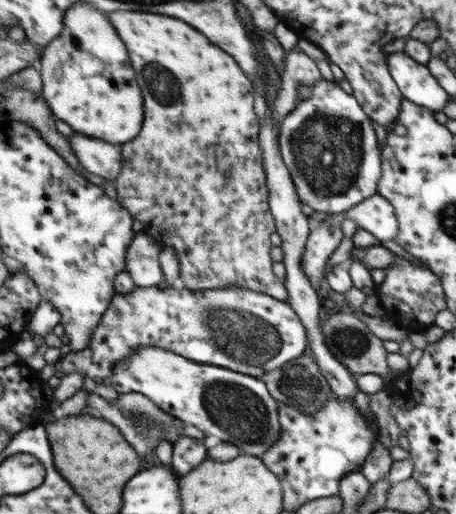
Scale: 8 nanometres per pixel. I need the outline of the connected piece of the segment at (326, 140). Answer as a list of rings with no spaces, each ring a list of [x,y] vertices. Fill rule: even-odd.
[[[321,81],[310,89],[307,99],[281,121],[279,147],[282,159],[290,172],[297,196],[311,211],[342,213],[364,199],[378,194],[378,179],[382,177],[381,148],[374,132],[372,120],[366,115],[358,100],[340,88],[336,81]]]

